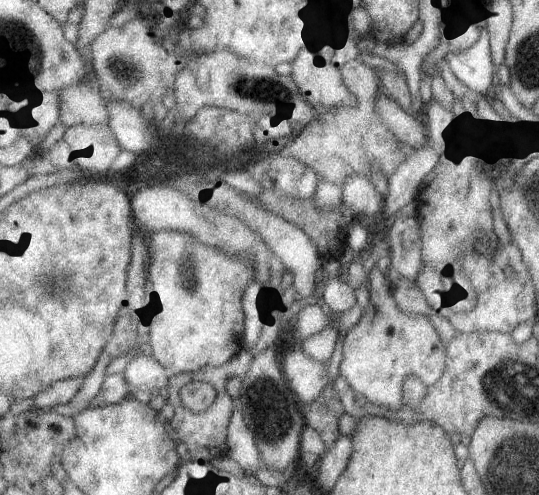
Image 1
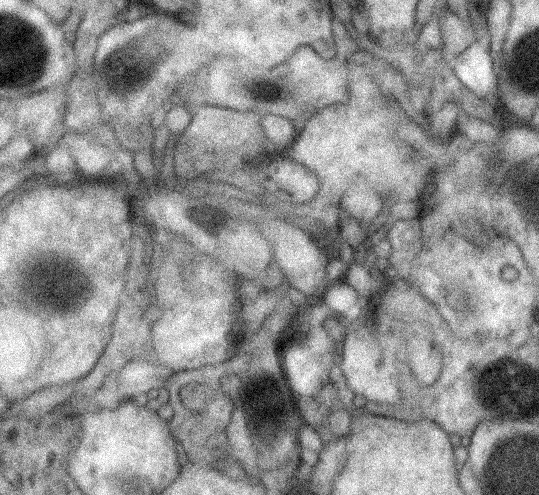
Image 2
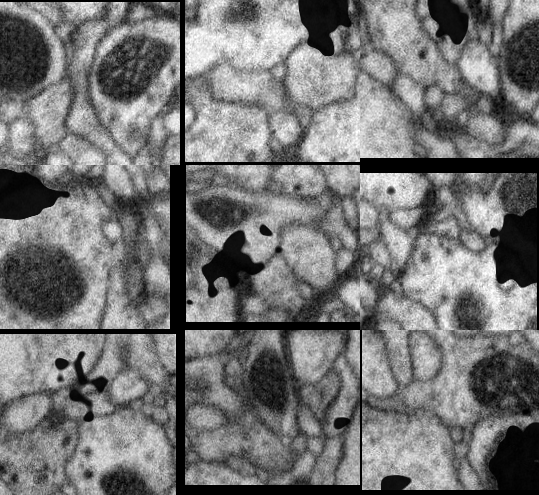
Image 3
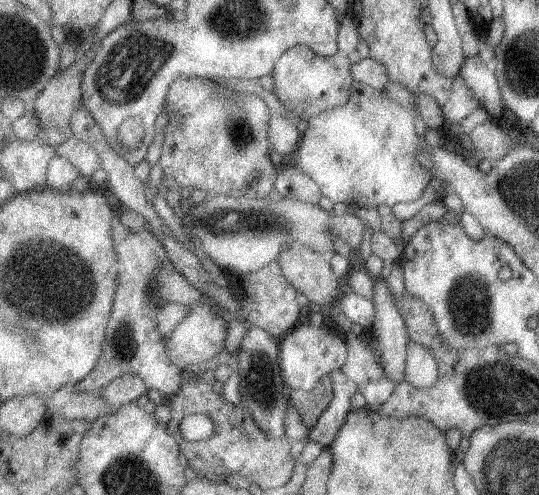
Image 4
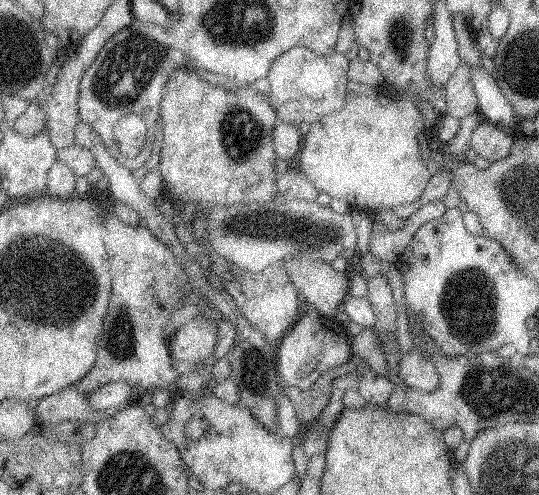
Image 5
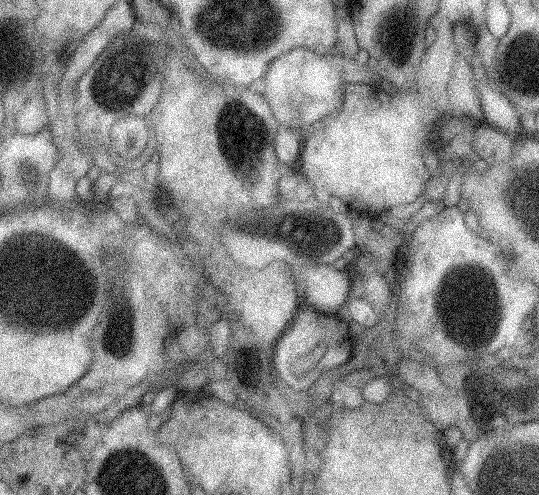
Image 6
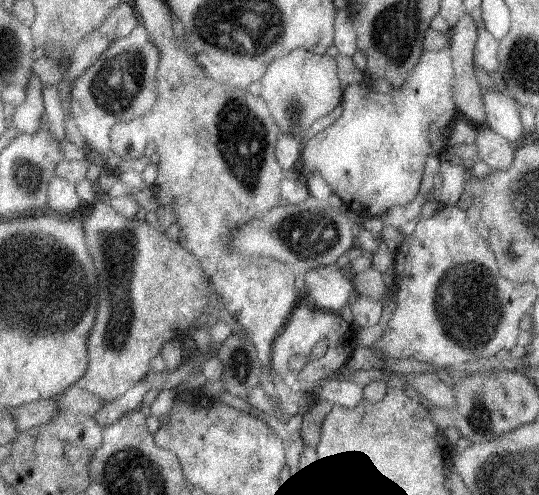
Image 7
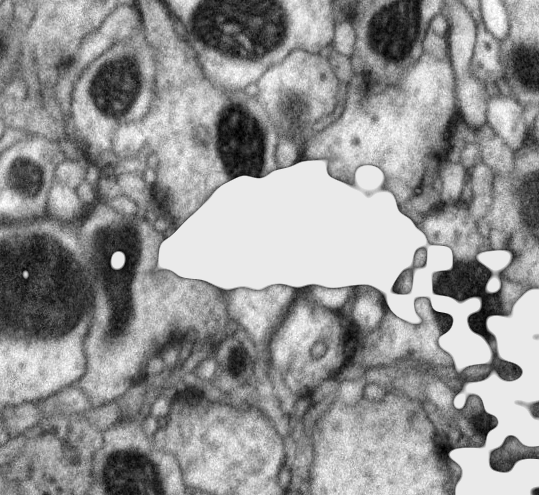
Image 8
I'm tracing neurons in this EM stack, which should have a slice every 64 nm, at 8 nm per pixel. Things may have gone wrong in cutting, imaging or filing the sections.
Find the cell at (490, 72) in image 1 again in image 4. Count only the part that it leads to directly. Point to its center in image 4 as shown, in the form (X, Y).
(484, 84)

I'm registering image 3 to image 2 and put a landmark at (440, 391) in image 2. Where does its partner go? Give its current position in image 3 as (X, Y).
(442, 385)

